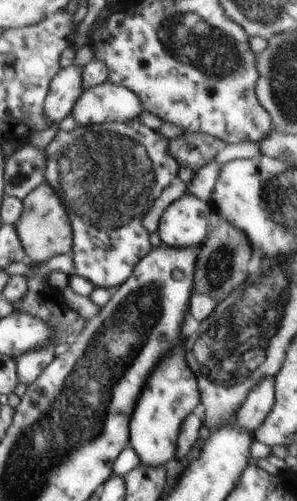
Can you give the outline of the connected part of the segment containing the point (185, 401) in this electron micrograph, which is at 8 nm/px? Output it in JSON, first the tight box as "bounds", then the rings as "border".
{"bounds":[129,346,199,468],"border":[[[179,346],[171,348],[167,356],[153,368],[147,384],[141,390],[139,402],[133,408],[129,422],[130,444],[139,457],[140,464],[159,468],[170,460],[177,461],[177,438],[183,421],[199,404],[197,378],[185,362],[185,354]]]}

